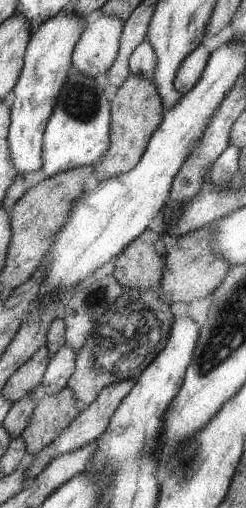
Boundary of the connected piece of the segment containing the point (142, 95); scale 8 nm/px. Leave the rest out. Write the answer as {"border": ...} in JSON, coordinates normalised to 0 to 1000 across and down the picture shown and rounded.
{"border":[[[537,146],[488,169],[472,189],[451,199],[451,213],[447,295],[431,299],[431,307],[415,307],[415,315],[398,315],[386,323],[402,356],[488,346],[488,343],[516,343],[561,327],[561,319],[577,315],[577,307],[585,307],[610,281],[610,272],[650,252],[675,220],[630,163],[585,154],[585,150],[569,150],[569,146]]]}

